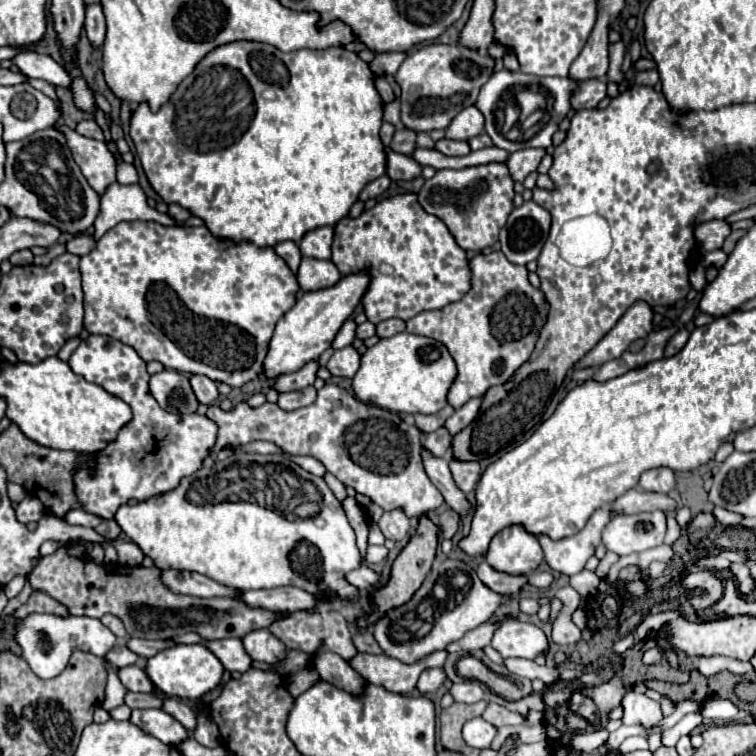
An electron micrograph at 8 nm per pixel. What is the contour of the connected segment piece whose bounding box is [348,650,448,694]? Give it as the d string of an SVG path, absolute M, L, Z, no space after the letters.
M358 652L354 656L354 660L348 660L350 666L362 674L370 684L378 684L390 692L398 692L398 694L406 694L412 692L416 688L418 676L424 668L432 668L432 666L444 666L446 660L446 652L434 652L428 658L416 662L416 664L404 664L400 660L388 658L384 654L362 654Z

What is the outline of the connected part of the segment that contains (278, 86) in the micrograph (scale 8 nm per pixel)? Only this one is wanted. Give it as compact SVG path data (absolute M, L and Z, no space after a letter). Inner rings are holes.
M240 40L240 42L230 42L226 46L218 46L208 56L204 56L194 68L194 72L180 82L178 90L170 96L170 102L166 102L156 114L152 114L146 104L140 104L130 118L130 136L136 144L142 168L152 188L166 204L180 204L182 208L190 210L194 216L202 218L206 228L218 240L232 240L234 244L252 242L258 248L268 248L268 246L274 248L278 242L284 242L284 240L292 240L298 244L302 236L314 228L334 226L338 220L348 216L362 188L368 182L386 174L386 152L378 136L380 126L382 126L382 98L374 88L372 70L368 68L364 60L356 56L356 52L350 52L338 46L338 48L326 48L326 50L304 48L304 50L284 54L270 44ZM268 88L276 92L274 100L266 100L262 96L262 92Z

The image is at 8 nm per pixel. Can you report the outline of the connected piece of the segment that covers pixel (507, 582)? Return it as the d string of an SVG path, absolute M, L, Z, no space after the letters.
M482 562L476 572L482 584L486 584L492 592L498 592L502 596L512 596L526 584L526 576L510 576L504 572L496 572L492 566L488 566L488 562Z

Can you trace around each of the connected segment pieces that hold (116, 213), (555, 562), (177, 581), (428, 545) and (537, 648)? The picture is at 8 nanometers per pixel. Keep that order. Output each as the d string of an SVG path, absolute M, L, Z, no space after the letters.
M110 184L108 190L102 196L102 206L100 214L94 222L94 240L100 240L112 226L116 226L122 220L154 220L164 226L176 224L168 214L160 214L158 210L150 208L146 204L144 190L134 184L134 186L120 186Z
M600 508L592 514L584 530L580 530L574 536L562 540L550 540L548 536L540 536L538 542L544 550L544 560L548 562L548 566L566 576L582 572L588 558L600 544L600 532L608 524L608 520L610 520L608 508Z
M174 568L160 570L162 584L166 584L172 592L198 596L198 598L214 598L214 596L236 596L238 590L222 586L208 576L202 576L198 572L178 572Z
M422 516L420 524L418 524L418 530L416 530L416 536L412 536L412 540L408 542L408 546L394 560L390 582L374 594L374 614L368 616L368 618L364 618L364 620L360 620L358 622L360 626L376 622L388 610L392 610L392 608L396 608L396 606L400 606L400 604L404 604L404 602L408 602L412 598L412 594L420 588L422 580L426 578L426 574L432 568L432 562L434 562L434 556L436 556L436 548L438 548L438 534L440 534L440 530L426 516Z
M504 620L492 638L492 648L504 658L536 658L536 654L548 650L548 640L544 632L534 624L524 624L520 620Z

